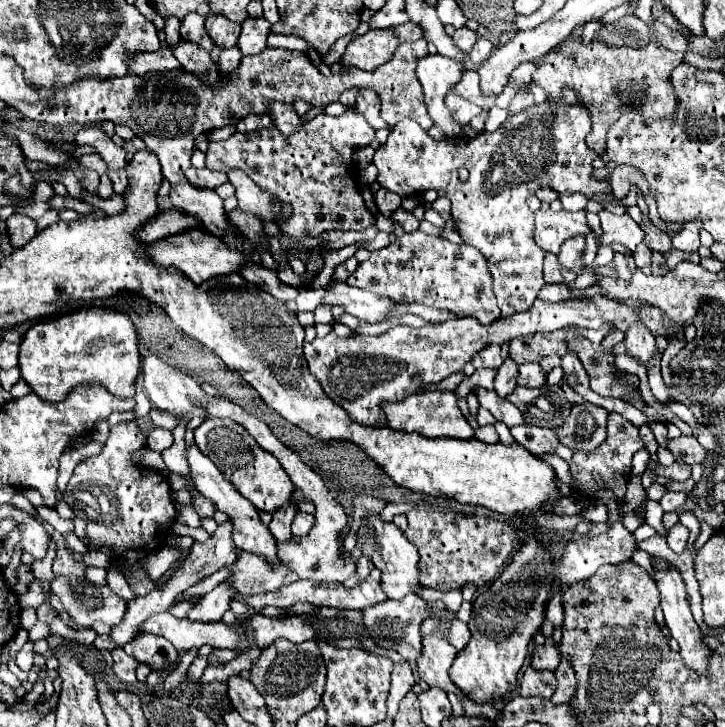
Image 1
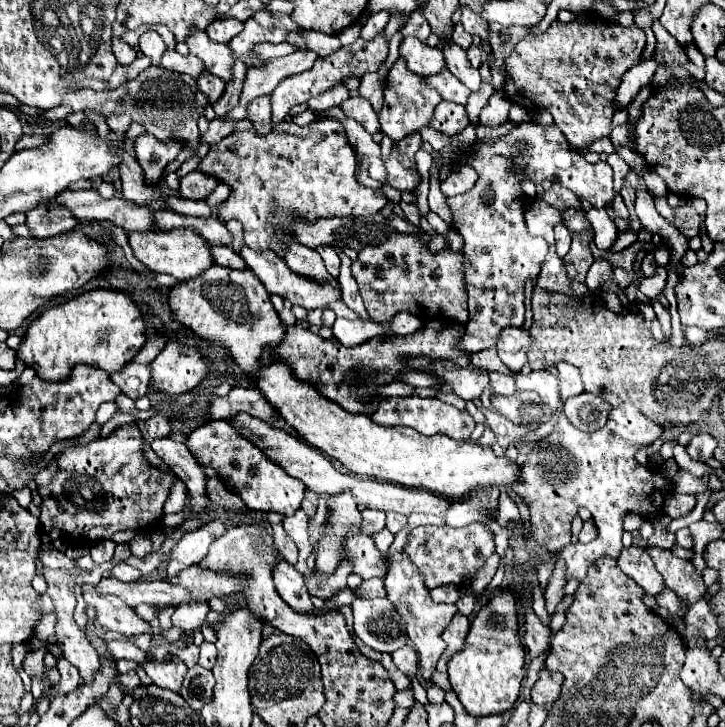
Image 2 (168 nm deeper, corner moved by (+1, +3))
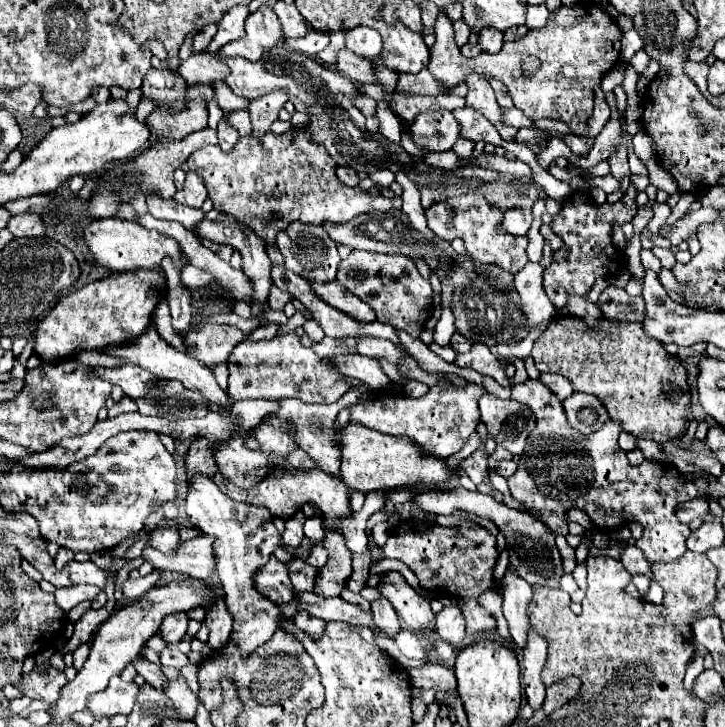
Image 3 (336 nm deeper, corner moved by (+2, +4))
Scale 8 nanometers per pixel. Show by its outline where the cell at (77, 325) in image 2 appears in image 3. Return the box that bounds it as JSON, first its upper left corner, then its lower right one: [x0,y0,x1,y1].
[36,269,166,363]

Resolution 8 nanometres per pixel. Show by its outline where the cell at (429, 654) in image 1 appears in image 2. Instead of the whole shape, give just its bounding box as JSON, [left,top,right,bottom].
[385,552,457,682]

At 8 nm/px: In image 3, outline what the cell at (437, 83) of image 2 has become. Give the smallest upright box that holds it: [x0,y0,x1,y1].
[396,69,450,95]

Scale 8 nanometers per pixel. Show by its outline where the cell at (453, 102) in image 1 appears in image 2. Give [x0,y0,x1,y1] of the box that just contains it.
[429,100,469,136]

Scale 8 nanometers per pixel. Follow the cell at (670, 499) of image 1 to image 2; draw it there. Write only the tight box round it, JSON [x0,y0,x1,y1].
[663,492,697,518]

